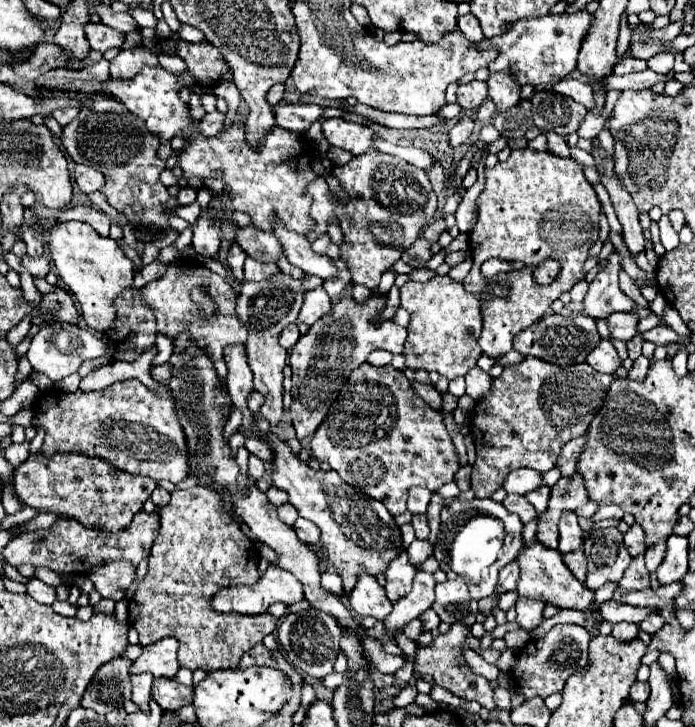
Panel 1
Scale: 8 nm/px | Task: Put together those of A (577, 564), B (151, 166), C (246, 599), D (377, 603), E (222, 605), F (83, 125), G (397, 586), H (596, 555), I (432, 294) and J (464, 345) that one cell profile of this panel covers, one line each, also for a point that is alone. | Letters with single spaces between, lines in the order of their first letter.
A
B F
C E
D
G
H
I J

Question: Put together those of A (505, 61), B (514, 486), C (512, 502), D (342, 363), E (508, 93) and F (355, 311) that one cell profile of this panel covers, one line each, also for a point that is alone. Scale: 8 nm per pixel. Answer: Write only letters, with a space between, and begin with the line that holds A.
A
B
C
D F
E

